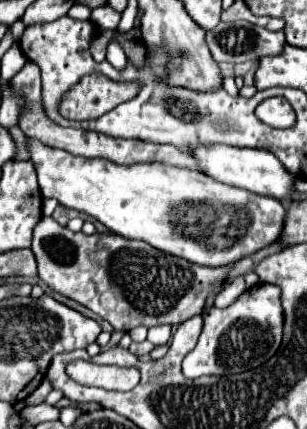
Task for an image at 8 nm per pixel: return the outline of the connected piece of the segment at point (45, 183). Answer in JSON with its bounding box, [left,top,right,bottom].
[30,140,286,268]

